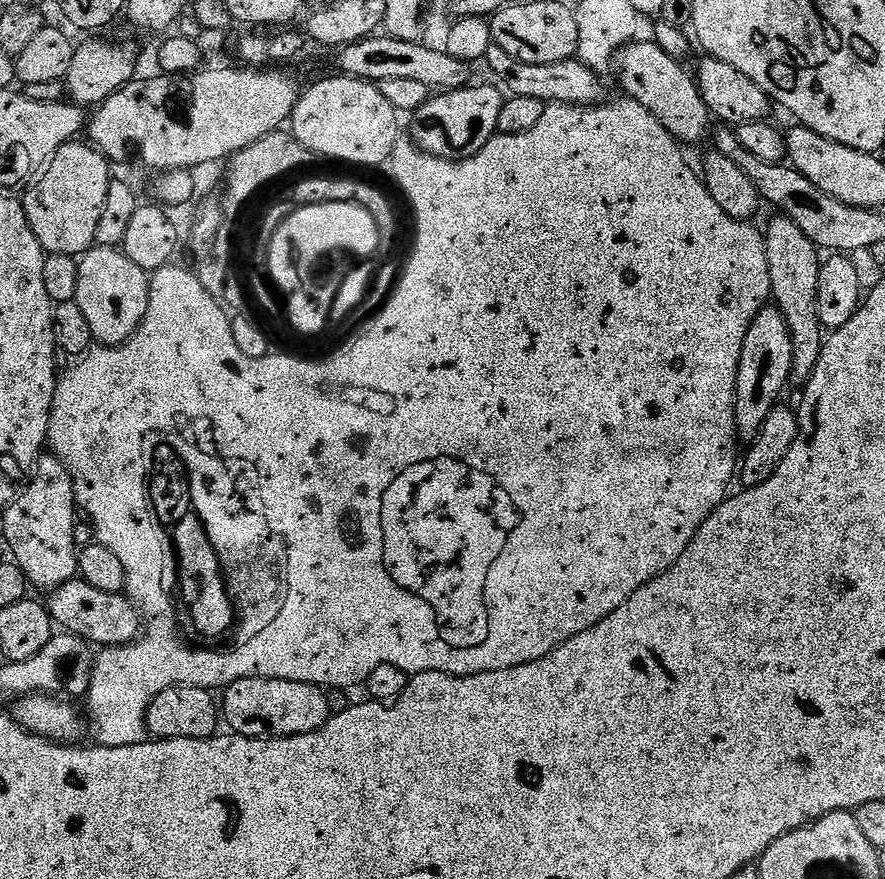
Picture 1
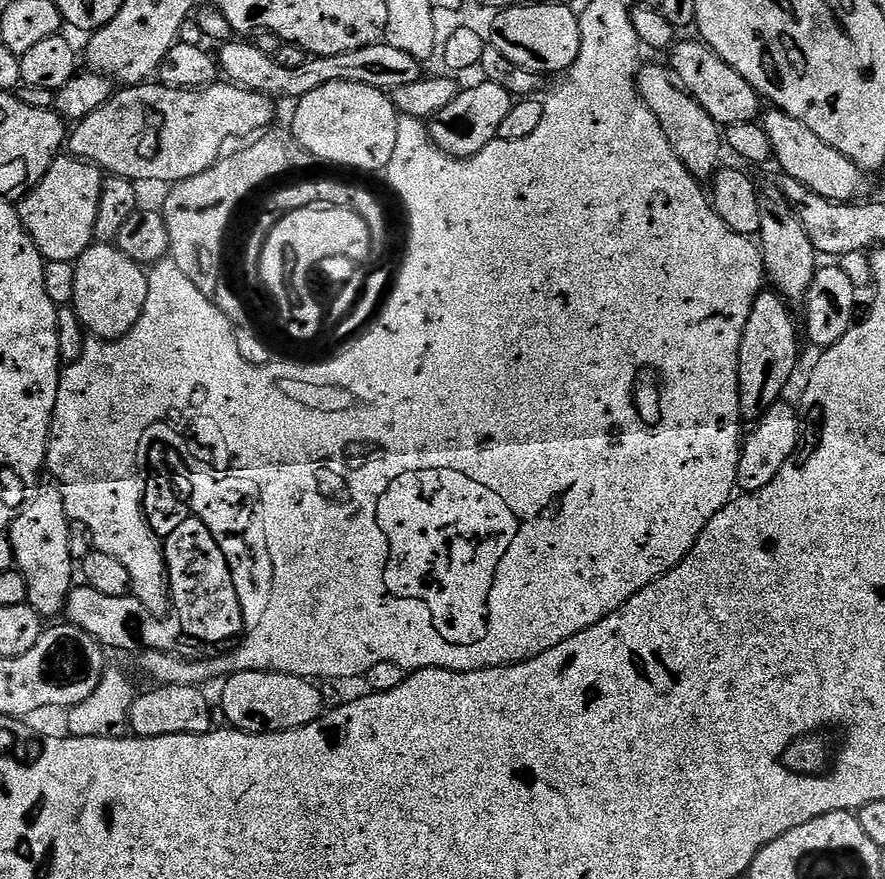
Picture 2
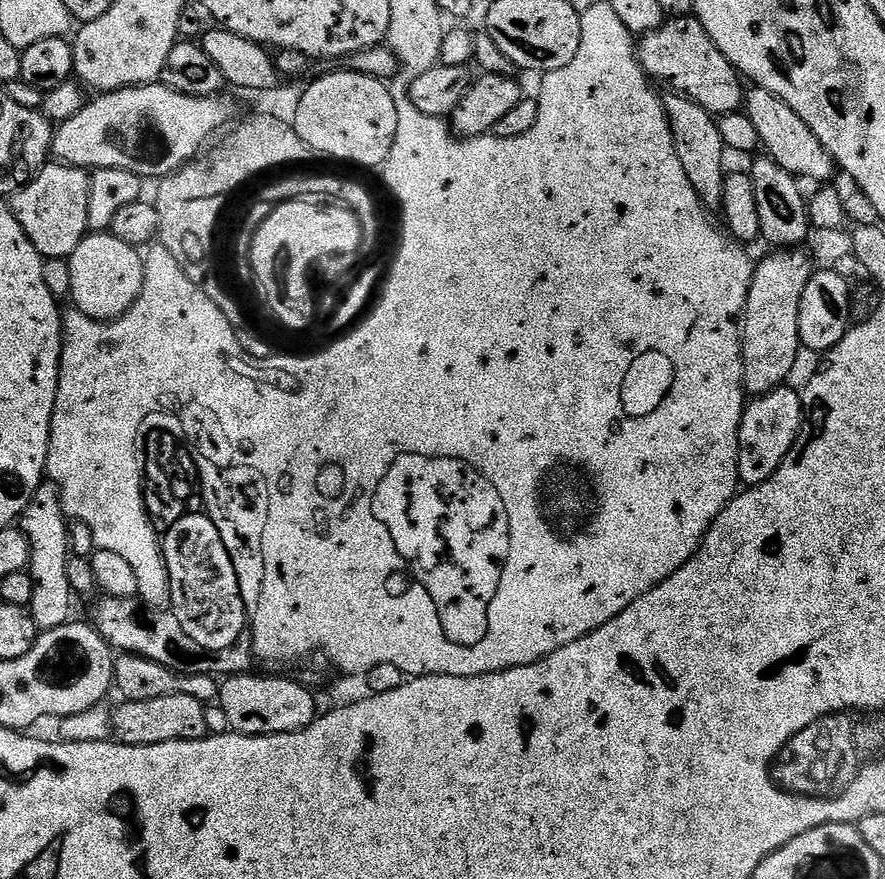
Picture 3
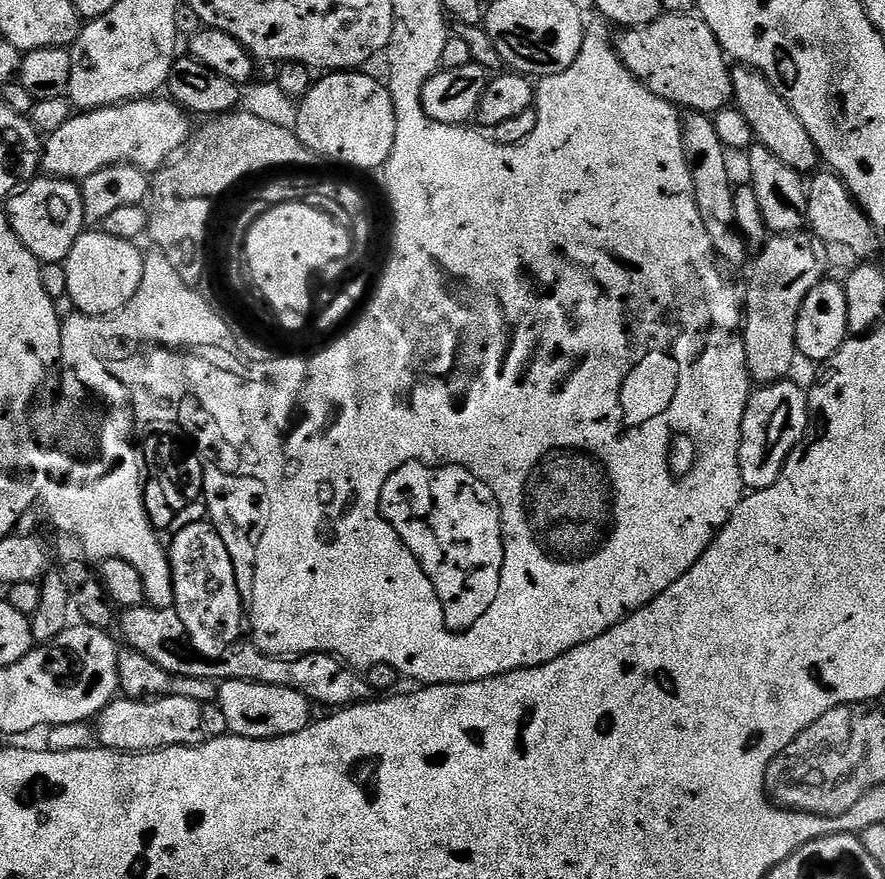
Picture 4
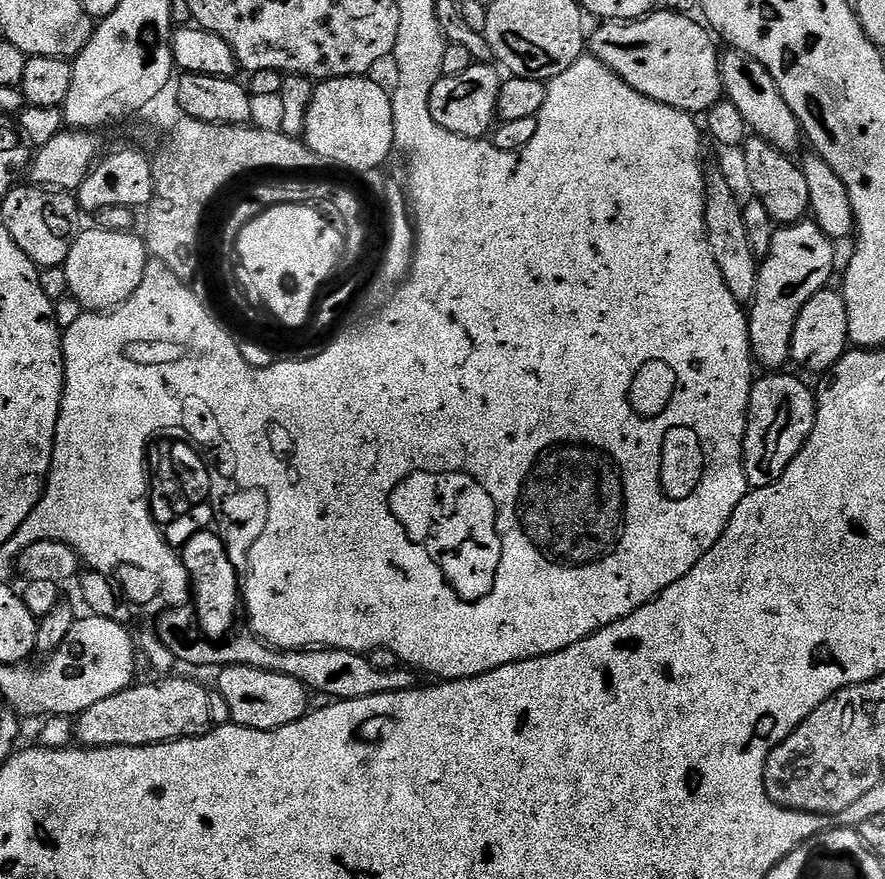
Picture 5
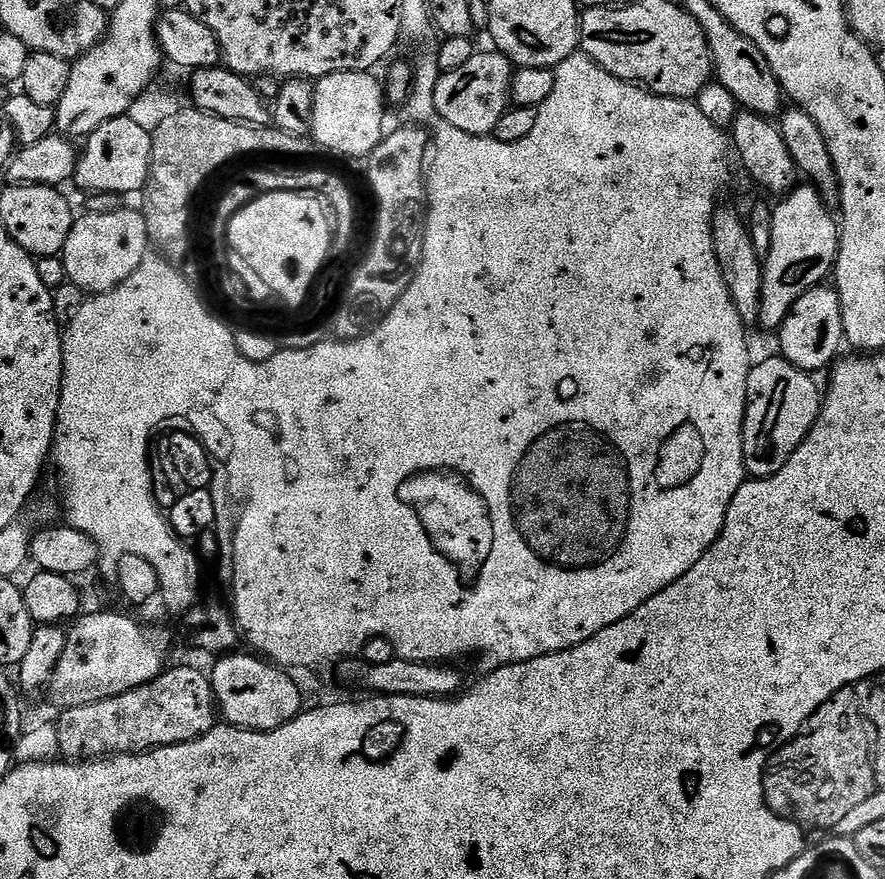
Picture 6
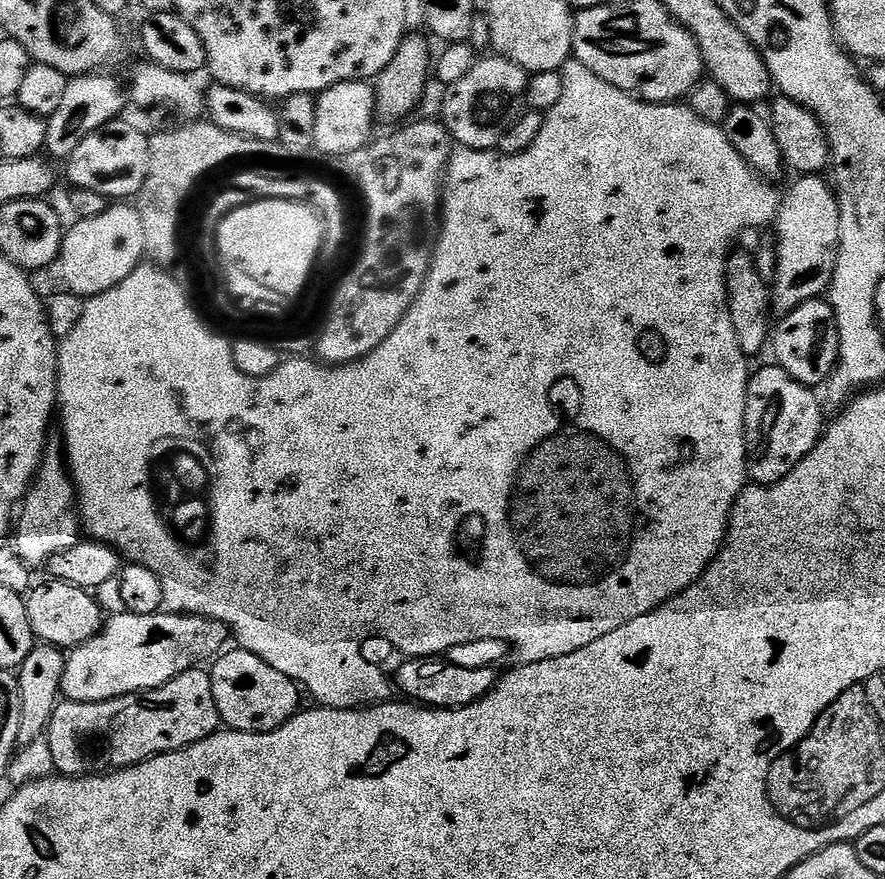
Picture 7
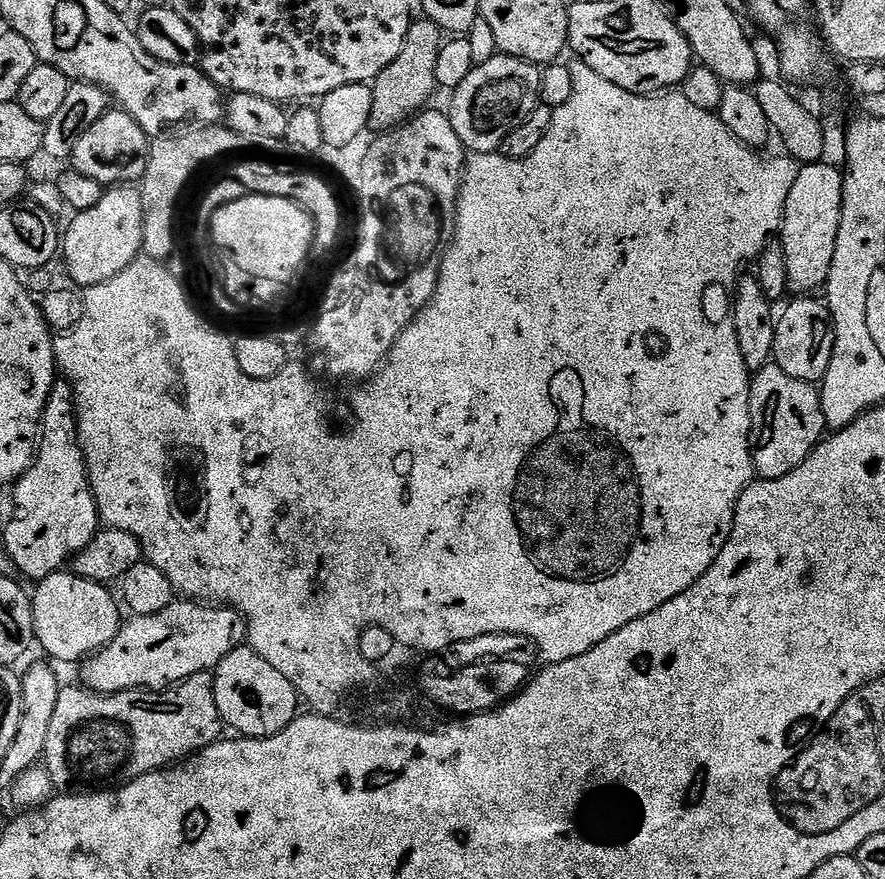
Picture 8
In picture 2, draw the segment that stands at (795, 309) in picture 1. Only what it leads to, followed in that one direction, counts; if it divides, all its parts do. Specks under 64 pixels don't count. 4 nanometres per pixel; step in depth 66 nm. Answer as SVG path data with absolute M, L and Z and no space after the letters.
M779 191L764 192L760 197L762 222L758 233L758 247L764 255L764 274L767 283L792 306L803 305L810 282L816 277L818 253L810 242L798 214Z

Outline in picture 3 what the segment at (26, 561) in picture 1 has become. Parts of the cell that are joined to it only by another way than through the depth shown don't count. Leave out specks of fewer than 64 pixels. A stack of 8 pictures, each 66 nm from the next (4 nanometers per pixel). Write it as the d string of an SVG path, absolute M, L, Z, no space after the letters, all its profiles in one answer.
M51 482L41 484L34 494L32 503L26 506L18 527L28 539L32 551L30 575L34 594L30 611L37 629L49 632L69 623L72 616L72 580L68 577L68 524L64 507L60 504L60 489Z

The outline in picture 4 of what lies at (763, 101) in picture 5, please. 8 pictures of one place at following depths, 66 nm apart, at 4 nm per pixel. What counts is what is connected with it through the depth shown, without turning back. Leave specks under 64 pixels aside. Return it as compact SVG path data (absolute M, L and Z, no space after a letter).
M733 67L732 98L736 109L744 115L746 122L750 122L750 130L759 147L770 150L770 154L777 156L781 162L786 162L786 166L790 166L795 172L808 174L817 167L815 164L818 164L818 153L806 126L802 126L798 114L790 110L778 90L770 86L770 82L761 72L755 68Z

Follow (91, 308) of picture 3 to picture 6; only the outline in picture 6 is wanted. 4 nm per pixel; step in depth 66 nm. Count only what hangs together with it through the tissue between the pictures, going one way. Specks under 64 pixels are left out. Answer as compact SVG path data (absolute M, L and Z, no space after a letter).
M122 206L116 212L103 212L97 216L84 214L81 220L79 217L73 223L70 238L66 238L66 246L62 253L64 275L71 283L73 280L84 291L84 294L108 292L111 288L117 288L119 284L126 282L126 278L130 278L130 274L138 270L149 248L148 227L144 221L143 211L131 212L128 206Z

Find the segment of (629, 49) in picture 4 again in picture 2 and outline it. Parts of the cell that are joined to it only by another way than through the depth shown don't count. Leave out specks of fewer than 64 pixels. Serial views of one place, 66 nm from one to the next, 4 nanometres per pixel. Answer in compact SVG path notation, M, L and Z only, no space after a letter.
M696 38L682 40L671 49L670 68L684 91L700 103L702 110L706 110L706 114L710 114L710 118L714 118L721 126L759 121L762 116L762 97L754 90L754 86L750 86L750 82L746 82L746 78L742 78L738 70L734 70L722 58L718 58L716 51L707 44Z

